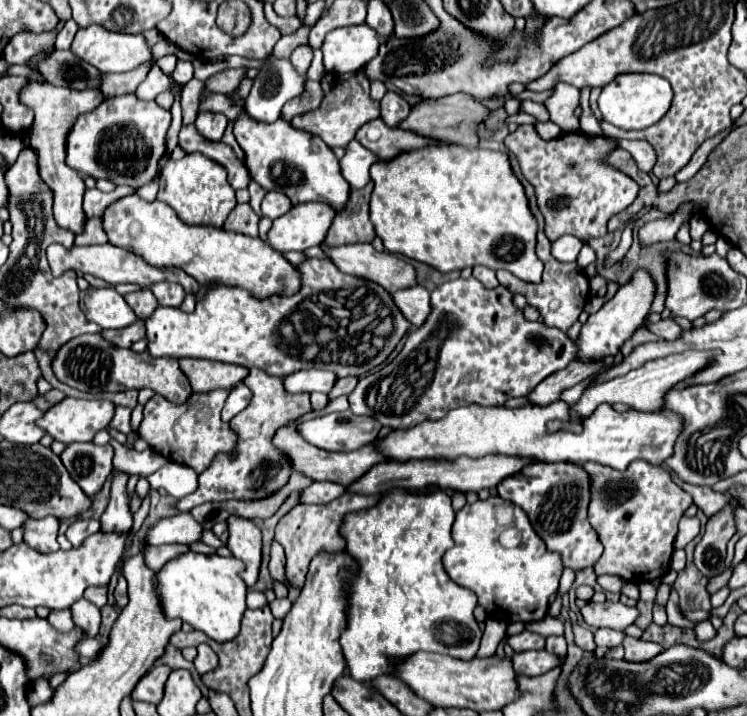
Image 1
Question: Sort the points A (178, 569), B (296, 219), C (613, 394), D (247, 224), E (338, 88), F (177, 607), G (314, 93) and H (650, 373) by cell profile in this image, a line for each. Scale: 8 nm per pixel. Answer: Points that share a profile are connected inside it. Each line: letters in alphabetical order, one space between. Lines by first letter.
A F
B
C H
D
E
G

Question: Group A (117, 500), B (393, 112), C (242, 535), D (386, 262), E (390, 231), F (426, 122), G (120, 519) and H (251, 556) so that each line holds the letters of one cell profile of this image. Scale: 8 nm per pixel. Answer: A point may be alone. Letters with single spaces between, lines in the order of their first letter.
A G
B
C H
D
E
F

